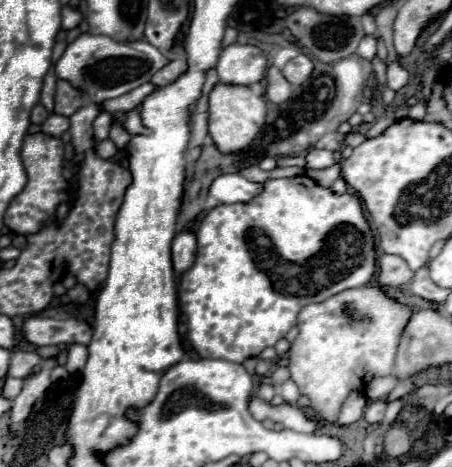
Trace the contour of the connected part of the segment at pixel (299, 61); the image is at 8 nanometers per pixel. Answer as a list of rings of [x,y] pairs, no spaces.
[[[301,52],[299,56],[295,56],[293,60],[289,60],[289,62],[281,68],[283,76],[285,76],[287,82],[293,84],[293,86],[301,86],[301,84],[309,78],[311,70],[313,70],[313,62],[311,62],[311,58],[305,56],[303,52]]]

